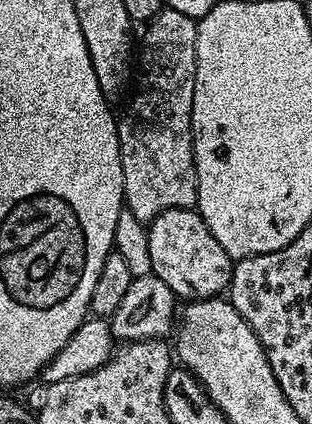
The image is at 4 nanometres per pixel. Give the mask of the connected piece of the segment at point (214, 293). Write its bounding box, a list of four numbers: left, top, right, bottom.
[148,208,234,299]

